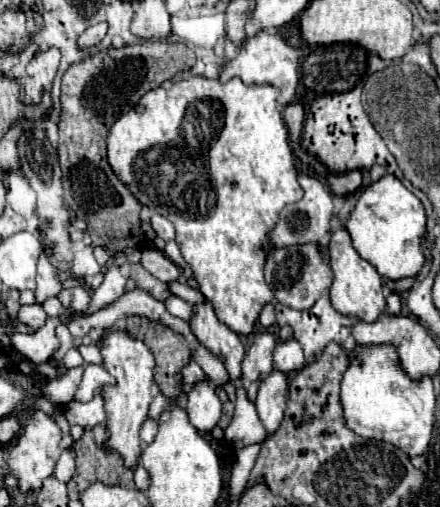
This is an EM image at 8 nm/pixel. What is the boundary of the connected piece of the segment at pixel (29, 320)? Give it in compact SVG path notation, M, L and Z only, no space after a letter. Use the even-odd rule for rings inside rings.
M40 304L22 306L22 308L18 310L18 316L16 316L18 322L22 322L22 324L26 324L26 326L30 326L30 328L40 328L40 326L44 326L46 318L48 318L48 314L42 310Z

